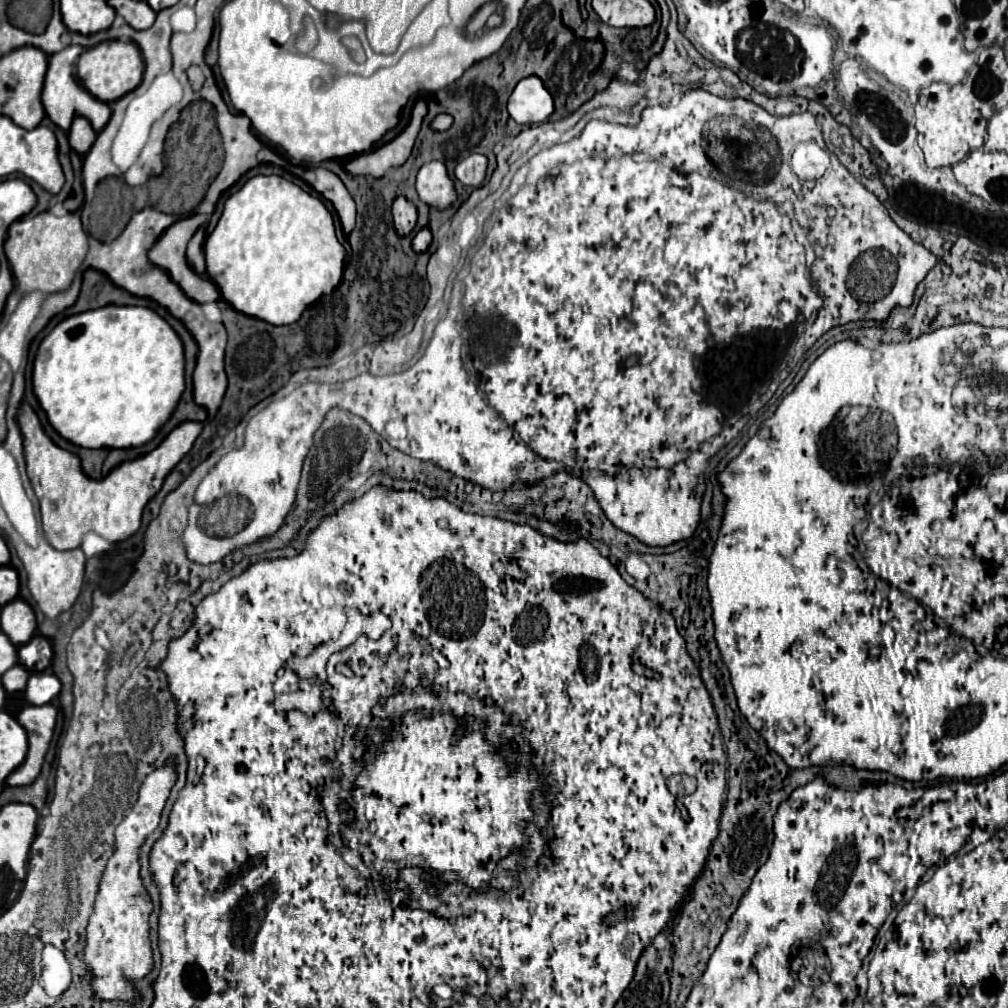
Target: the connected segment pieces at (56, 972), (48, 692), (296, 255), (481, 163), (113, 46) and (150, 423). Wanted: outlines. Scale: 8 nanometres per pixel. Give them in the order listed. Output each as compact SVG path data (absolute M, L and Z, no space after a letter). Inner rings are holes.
M52 945L42 951L42 983L50 997L62 995L70 987L70 965L64 953Z
M32 673L26 683L26 701L30 705L46 705L60 693L60 681L54 673Z
M256 175L226 199L222 217L204 243L204 257L208 277L236 311L272 325L290 325L298 321L308 303L330 293L340 283L346 251L336 239L330 211L318 197L312 197L282 177Z
M468 155L464 161L460 161L454 169L454 177L456 181L460 181L462 185L468 185L468 187L478 187L482 181L484 181L484 175L486 175L486 157L484 155Z
M104 41L92 49L86 49L80 55L76 69L78 69L76 71L78 79L82 81L86 91L104 103L110 103L110 101L118 101L120 97L124 97L126 93L130 93L132 89L136 89L140 85L142 73L144 73L144 63L140 57L140 49L134 43Z
M106 305L60 321L40 343L32 371L34 395L50 425L86 449L128 449L148 443L184 391L184 349L176 331L148 307Z

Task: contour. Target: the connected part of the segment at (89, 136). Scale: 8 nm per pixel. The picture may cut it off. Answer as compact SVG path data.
M76 117L74 127L70 129L68 141L70 141L70 147L78 155L84 155L92 147L92 143L96 141L96 131L92 129L92 125L84 117Z

